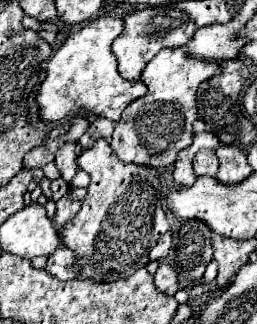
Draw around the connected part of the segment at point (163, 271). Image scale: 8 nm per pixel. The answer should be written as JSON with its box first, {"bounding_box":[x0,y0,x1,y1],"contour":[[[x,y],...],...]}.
{"bounding_box":[154,264,178,296],"contour":[[[160,264],[160,268],[154,274],[154,284],[158,292],[164,292],[166,296],[174,296],[174,292],[178,290],[178,278],[174,268],[170,268],[168,264]]]}

